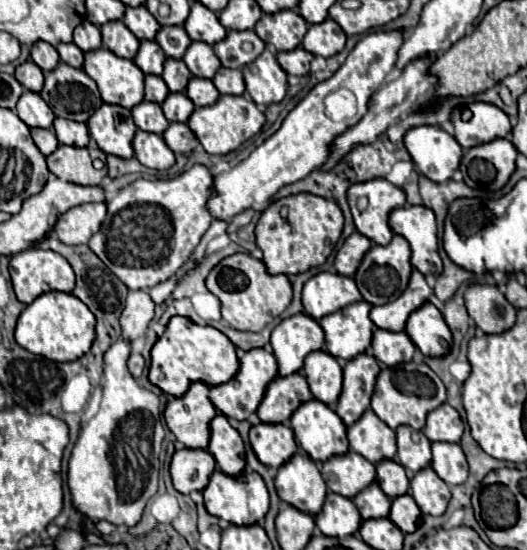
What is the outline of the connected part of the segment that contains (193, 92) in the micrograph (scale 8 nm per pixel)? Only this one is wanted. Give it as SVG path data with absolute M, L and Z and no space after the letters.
M191 77L185 93L187 93L187 97L195 103L195 107L213 105L213 103L217 103L217 99L219 99L219 91L217 91L217 87L215 87L209 79Z

